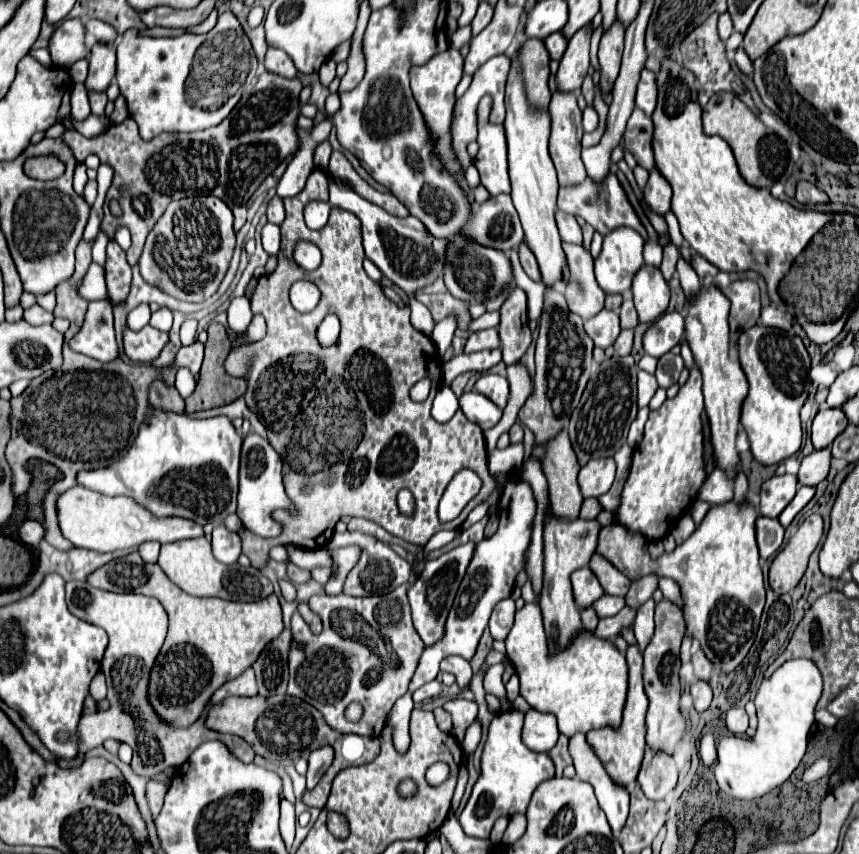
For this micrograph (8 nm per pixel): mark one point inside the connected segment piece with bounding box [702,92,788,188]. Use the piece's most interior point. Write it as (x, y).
(725, 116)

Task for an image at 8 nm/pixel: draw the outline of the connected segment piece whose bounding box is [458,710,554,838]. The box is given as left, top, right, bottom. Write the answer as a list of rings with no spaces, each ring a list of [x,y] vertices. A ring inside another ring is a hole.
[[[508,710],[494,716],[490,724],[488,740],[484,744],[484,752],[482,752],[480,778],[474,784],[470,800],[466,802],[462,814],[458,816],[460,826],[468,836],[488,838],[500,814],[512,816],[516,812],[526,812],[526,804],[530,802],[534,788],[542,780],[550,780],[554,776],[554,764],[548,758],[548,754],[528,752],[528,748],[524,748],[522,744],[520,732],[522,732],[522,712]]]

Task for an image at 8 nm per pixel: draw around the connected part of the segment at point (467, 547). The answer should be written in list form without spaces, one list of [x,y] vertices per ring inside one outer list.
[[[466,542],[466,544],[460,544],[460,546],[444,552],[436,560],[428,560],[424,564],[424,570],[420,572],[418,580],[408,588],[410,590],[408,602],[412,608],[412,624],[424,644],[432,644],[434,640],[438,640],[438,636],[442,636],[442,624],[446,622],[446,612],[450,610],[450,604],[454,602],[456,590],[458,590],[458,586],[466,574],[466,568],[472,560],[474,548],[476,548],[474,542]]]

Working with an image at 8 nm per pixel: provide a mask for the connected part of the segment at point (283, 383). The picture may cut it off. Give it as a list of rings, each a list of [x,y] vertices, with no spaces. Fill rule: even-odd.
[[[316,168],[300,194],[284,198],[286,220],[280,224],[282,252],[278,252],[278,266],[272,274],[266,274],[258,280],[252,298],[252,312],[258,312],[266,318],[268,334],[260,342],[244,344],[242,348],[232,350],[226,360],[226,372],[234,378],[244,378],[248,384],[244,394],[246,404],[266,426],[268,440],[284,462],[284,484],[288,488],[290,500],[298,510],[296,516],[290,516],[284,510],[276,510],[272,514],[272,518],[282,524],[282,534],[278,538],[264,540],[248,530],[240,530],[242,554],[250,558],[254,568],[266,564],[268,550],[276,544],[294,544],[310,550],[324,546],[334,532],[334,524],[342,516],[362,516],[374,520],[392,536],[398,536],[416,546],[426,546],[426,542],[436,532],[456,530],[468,516],[468,512],[462,512],[452,522],[438,520],[440,496],[444,494],[456,472],[460,472],[462,468],[470,468],[482,478],[482,490],[486,490],[486,496],[494,490],[494,478],[488,474],[482,430],[476,424],[470,424],[466,416],[462,416],[462,412],[454,414],[454,418],[446,424],[436,422],[430,416],[430,406],[436,396],[438,382],[442,378],[442,364],[428,336],[412,328],[410,308],[398,308],[382,294],[382,286],[366,276],[362,268],[364,248],[360,236],[360,220],[342,208],[332,208],[328,224],[322,230],[310,230],[304,224],[304,202],[328,202],[328,178],[328,172]],[[294,240],[314,242],[322,250],[322,266],[312,272],[306,272],[294,260],[290,260],[290,248],[294,248]],[[296,280],[310,280],[322,292],[322,300],[308,314],[300,314],[290,304],[288,290]],[[326,314],[338,314],[342,324],[338,342],[330,348],[322,348],[316,340],[318,318],[324,318]],[[424,376],[434,376],[434,388],[424,402],[414,402],[410,400],[408,392]],[[402,488],[408,488],[416,498],[416,510],[412,518],[398,512],[396,494]]]

